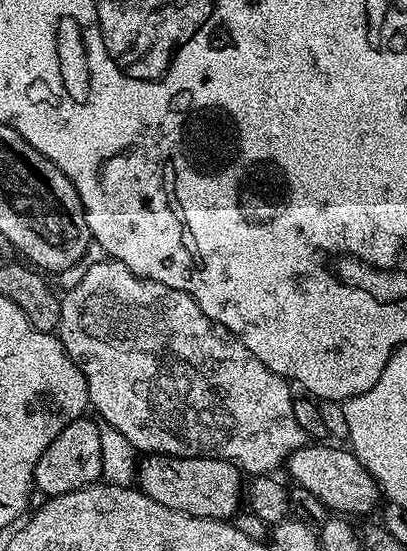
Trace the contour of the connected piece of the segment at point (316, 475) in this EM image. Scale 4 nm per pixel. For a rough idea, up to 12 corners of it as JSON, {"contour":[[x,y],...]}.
{"contour":[[307,443],[293,484],[335,514],[375,512],[380,490],[349,448]]}

